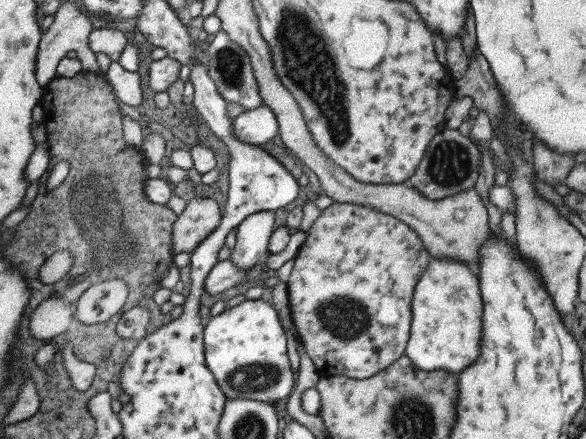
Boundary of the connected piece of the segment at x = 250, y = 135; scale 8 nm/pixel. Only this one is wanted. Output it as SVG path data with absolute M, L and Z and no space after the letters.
M264 105L244 110L232 119L234 138L253 146L270 143L270 139L277 134L276 129L274 113Z

